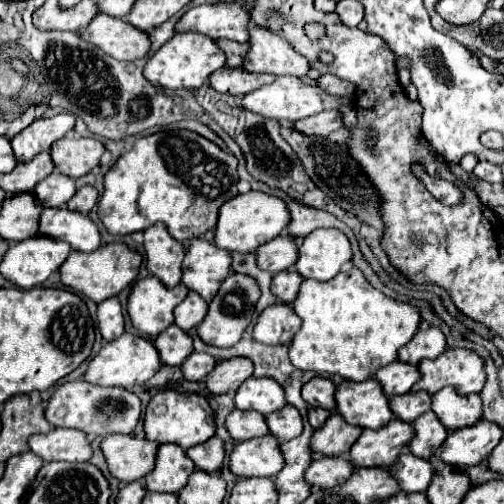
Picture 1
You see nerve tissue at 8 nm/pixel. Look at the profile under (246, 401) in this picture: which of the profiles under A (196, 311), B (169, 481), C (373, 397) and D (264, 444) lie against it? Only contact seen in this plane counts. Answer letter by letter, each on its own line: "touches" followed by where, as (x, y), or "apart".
A: apart
B: apart
C: apart
D: apart

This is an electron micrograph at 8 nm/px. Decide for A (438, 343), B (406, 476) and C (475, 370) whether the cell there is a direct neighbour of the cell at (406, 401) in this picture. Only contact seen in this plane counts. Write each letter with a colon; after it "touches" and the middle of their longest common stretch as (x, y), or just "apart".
A: apart
B: apart
C: touches (422, 390)

